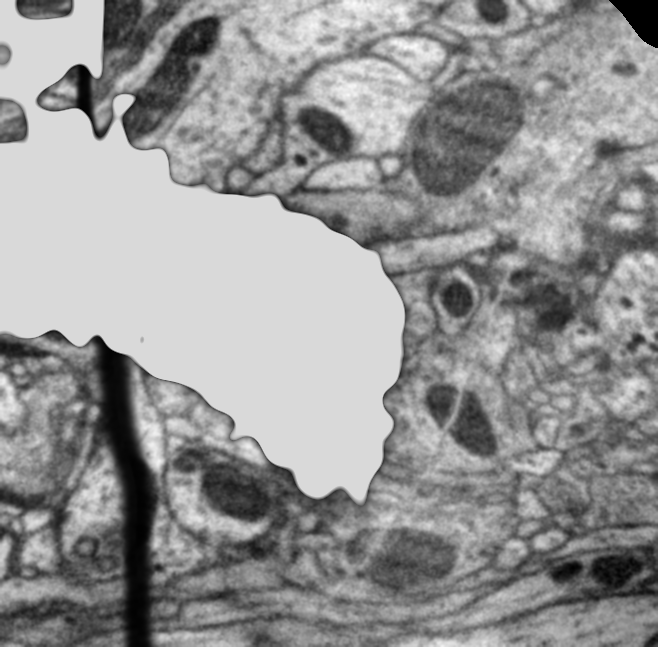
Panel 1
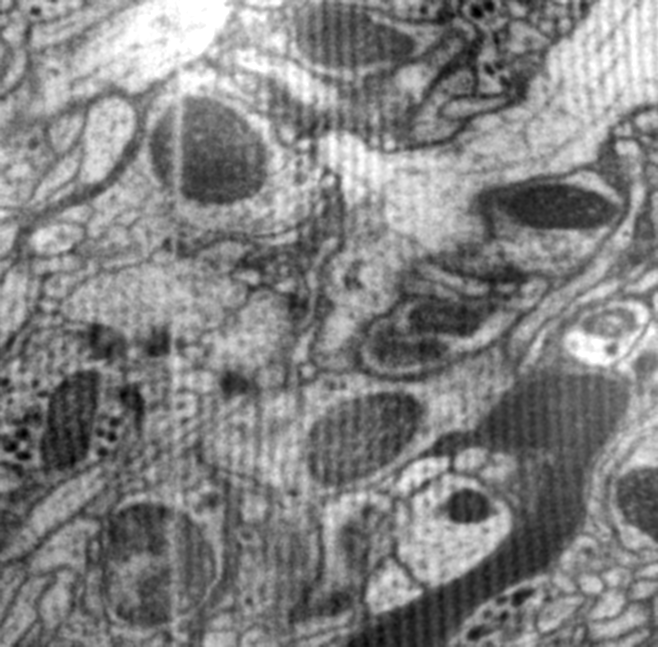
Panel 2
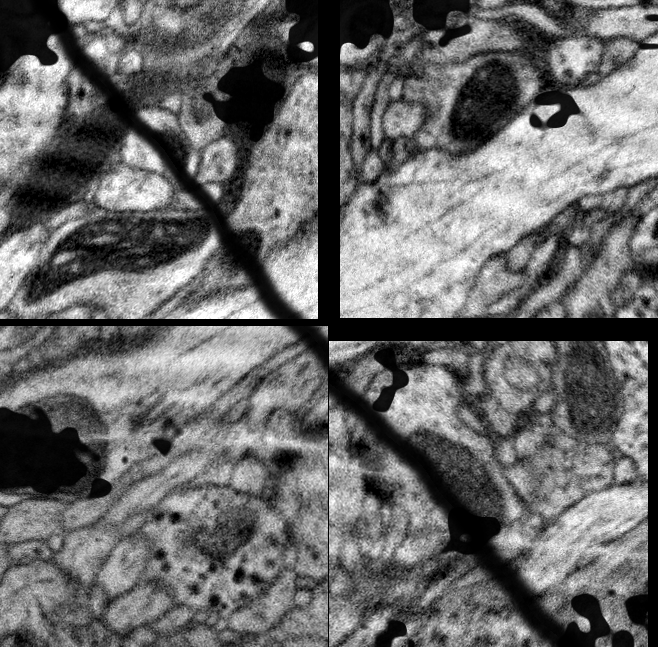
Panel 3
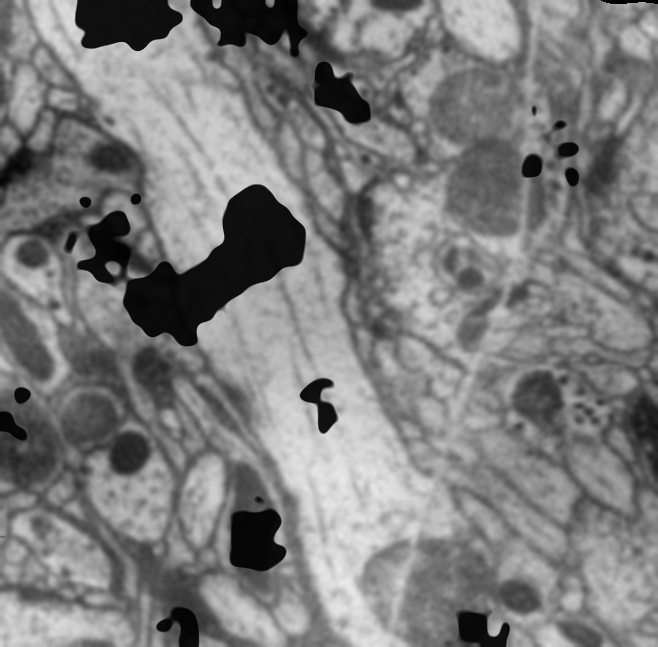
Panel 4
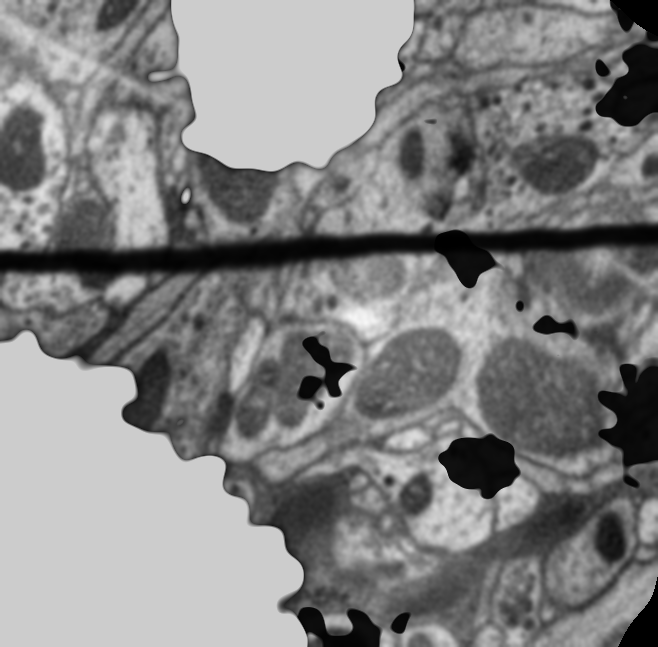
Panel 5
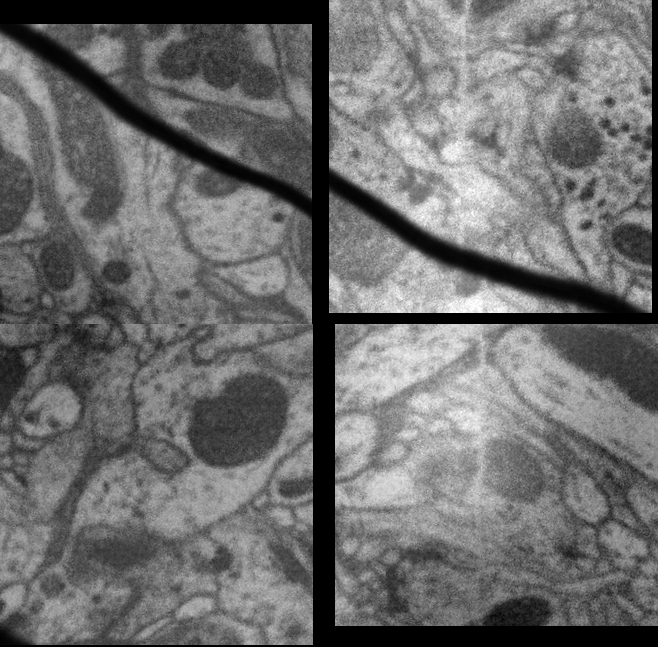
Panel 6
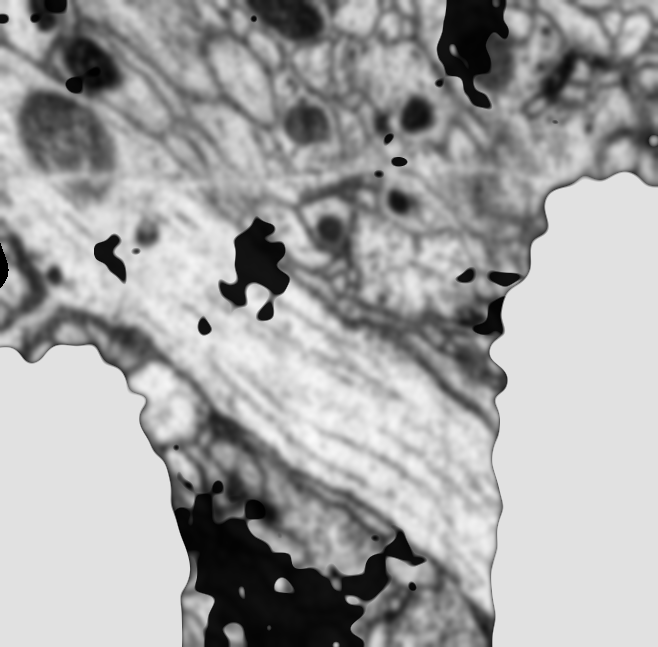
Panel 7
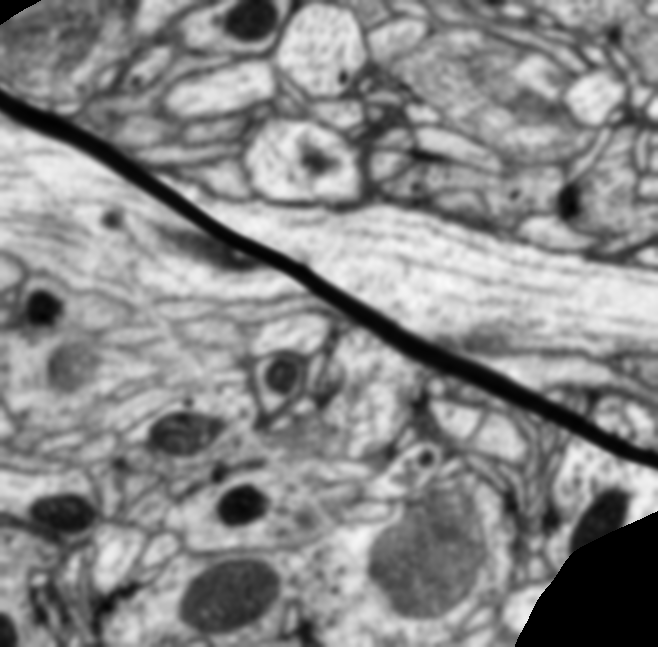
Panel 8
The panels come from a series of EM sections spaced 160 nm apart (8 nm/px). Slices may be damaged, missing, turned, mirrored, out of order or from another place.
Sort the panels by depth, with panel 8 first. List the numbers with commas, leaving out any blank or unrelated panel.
8, 7, 4, 3, 2, 5, 6, 1

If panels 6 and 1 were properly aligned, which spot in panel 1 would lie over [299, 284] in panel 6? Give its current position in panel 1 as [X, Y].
[451, 71]

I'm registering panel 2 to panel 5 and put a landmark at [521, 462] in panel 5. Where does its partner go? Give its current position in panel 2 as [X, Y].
[343, 594]

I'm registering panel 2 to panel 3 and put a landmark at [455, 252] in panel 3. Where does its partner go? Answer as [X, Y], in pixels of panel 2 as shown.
[431, 176]

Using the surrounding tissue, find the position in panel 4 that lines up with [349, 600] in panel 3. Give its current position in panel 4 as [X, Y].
[607, 324]

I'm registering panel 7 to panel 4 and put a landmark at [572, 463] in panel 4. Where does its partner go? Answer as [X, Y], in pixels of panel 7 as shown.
[226, 69]

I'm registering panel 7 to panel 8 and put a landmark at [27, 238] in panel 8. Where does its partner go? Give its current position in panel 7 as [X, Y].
[49, 114]

